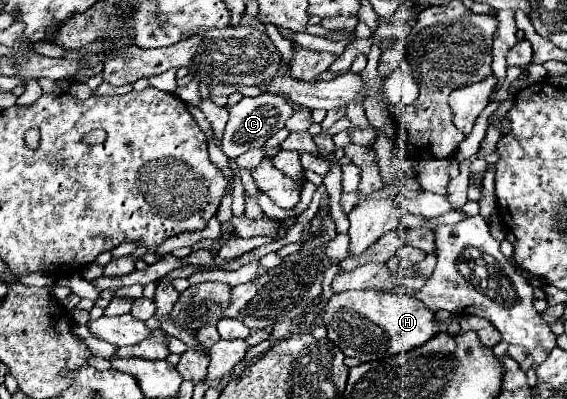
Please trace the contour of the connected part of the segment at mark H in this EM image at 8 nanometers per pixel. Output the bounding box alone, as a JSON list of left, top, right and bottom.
[321,289,459,361]

